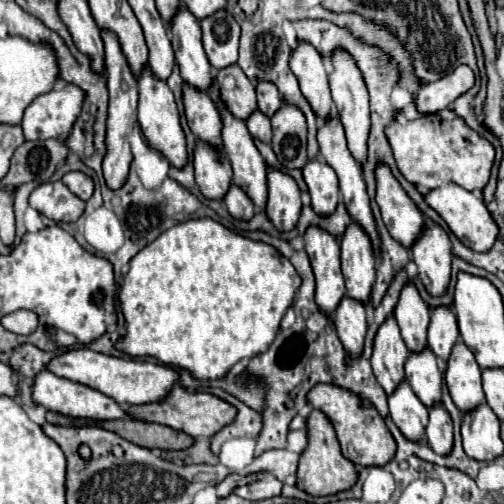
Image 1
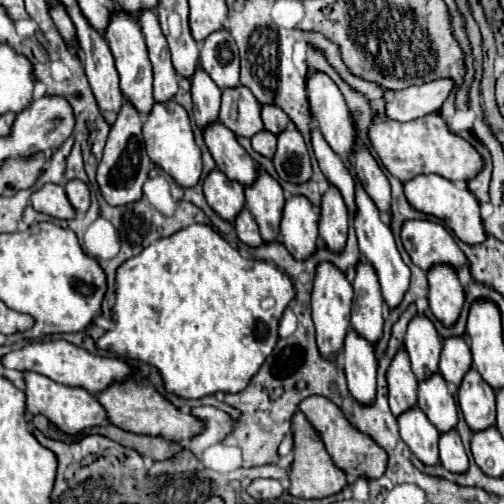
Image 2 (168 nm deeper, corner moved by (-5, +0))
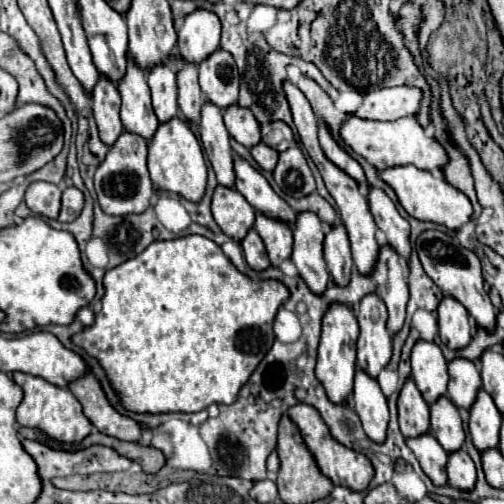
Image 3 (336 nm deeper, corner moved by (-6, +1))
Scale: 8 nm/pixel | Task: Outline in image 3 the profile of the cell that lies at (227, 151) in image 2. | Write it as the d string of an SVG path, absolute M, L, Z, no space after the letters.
M234 155L234 175L236 175L234 187L246 197L246 201L256 211L260 211L260 213L264 213L268 217L288 221L290 225L294 223L296 213L288 207L288 203L282 201L274 193L274 189L266 181L266 177L256 167L252 167L246 159L242 159L238 155Z

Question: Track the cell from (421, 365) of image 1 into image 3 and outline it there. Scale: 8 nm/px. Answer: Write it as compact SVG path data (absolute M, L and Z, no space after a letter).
M438 397L430 405L430 431L438 443L450 453L464 445L464 429L458 407L446 397Z

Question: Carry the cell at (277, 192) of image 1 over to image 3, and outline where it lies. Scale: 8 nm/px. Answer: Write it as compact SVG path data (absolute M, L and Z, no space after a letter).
M300 211L294 221L292 261L300 277L314 293L322 293L330 281L330 271L322 255L324 225L312 211Z

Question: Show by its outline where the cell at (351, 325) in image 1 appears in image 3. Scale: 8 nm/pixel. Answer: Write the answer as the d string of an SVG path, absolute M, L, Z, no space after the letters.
M356 367L354 375L354 391L352 391L352 405L362 421L366 435L382 443L386 439L386 425L388 425L388 405L386 397L378 385L378 381L360 367Z

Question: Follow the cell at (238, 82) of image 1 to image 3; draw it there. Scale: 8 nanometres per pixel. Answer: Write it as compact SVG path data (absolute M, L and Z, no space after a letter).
M234 103L234 105L226 107L222 113L224 113L224 123L226 123L228 133L238 143L242 143L246 147L254 147L260 143L260 125L248 107Z

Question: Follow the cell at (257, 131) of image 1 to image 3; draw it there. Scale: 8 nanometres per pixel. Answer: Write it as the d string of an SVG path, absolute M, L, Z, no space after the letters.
M258 143L250 149L252 157L258 161L258 165L266 171L272 171L276 167L276 161L278 161L278 151L274 151L272 147L268 147L266 143Z

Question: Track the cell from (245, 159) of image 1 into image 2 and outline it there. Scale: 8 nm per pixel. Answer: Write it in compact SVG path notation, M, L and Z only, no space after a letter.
M261 172L255 184L245 188L247 210L255 218L263 242L277 242L279 240L279 224L281 212L285 206L283 188L277 180L273 180L267 172Z

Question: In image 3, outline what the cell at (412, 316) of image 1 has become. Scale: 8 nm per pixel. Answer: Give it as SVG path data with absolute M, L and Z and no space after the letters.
M418 339L412 347L412 379L426 403L434 403L446 393L448 363L434 341Z

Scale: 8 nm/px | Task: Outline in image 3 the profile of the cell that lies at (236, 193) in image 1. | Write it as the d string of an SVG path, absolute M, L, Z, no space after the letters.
M250 229L250 231L246 233L246 237L240 241L240 245L242 245L242 249L244 249L246 263L248 263L252 269L262 271L262 269L266 269L266 267L270 265L270 259L268 259L268 255L266 255L264 243L262 243L260 235L258 235L254 229Z

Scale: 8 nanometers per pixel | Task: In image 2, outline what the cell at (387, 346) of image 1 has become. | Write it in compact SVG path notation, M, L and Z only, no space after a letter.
M399 350L387 372L389 384L389 406L395 416L411 410L417 404L417 378L413 376L409 356L405 350Z

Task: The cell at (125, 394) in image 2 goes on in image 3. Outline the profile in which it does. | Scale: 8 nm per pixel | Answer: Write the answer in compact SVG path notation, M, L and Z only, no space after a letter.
M86 373L82 379L76 379L68 387L76 399L82 403L86 417L106 435L114 435L122 441L140 441L144 433L144 423L134 421L128 415L118 413L102 389L102 383L94 373Z

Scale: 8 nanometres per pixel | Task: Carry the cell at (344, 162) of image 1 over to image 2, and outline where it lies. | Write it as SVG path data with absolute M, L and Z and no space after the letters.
M357 180L355 196L357 196L357 214L353 218L353 226L355 226L357 238L359 238L361 256L373 266L373 270L379 278L379 284L381 284L381 290L383 290L383 300L387 304L387 308L397 308L401 304L407 288L409 288L409 278L411 278L409 266L401 260L401 254L395 246L395 238L393 238L391 228L381 220L381 212L377 212L377 206L373 204L373 200L369 200L369 196L361 188L359 180Z

